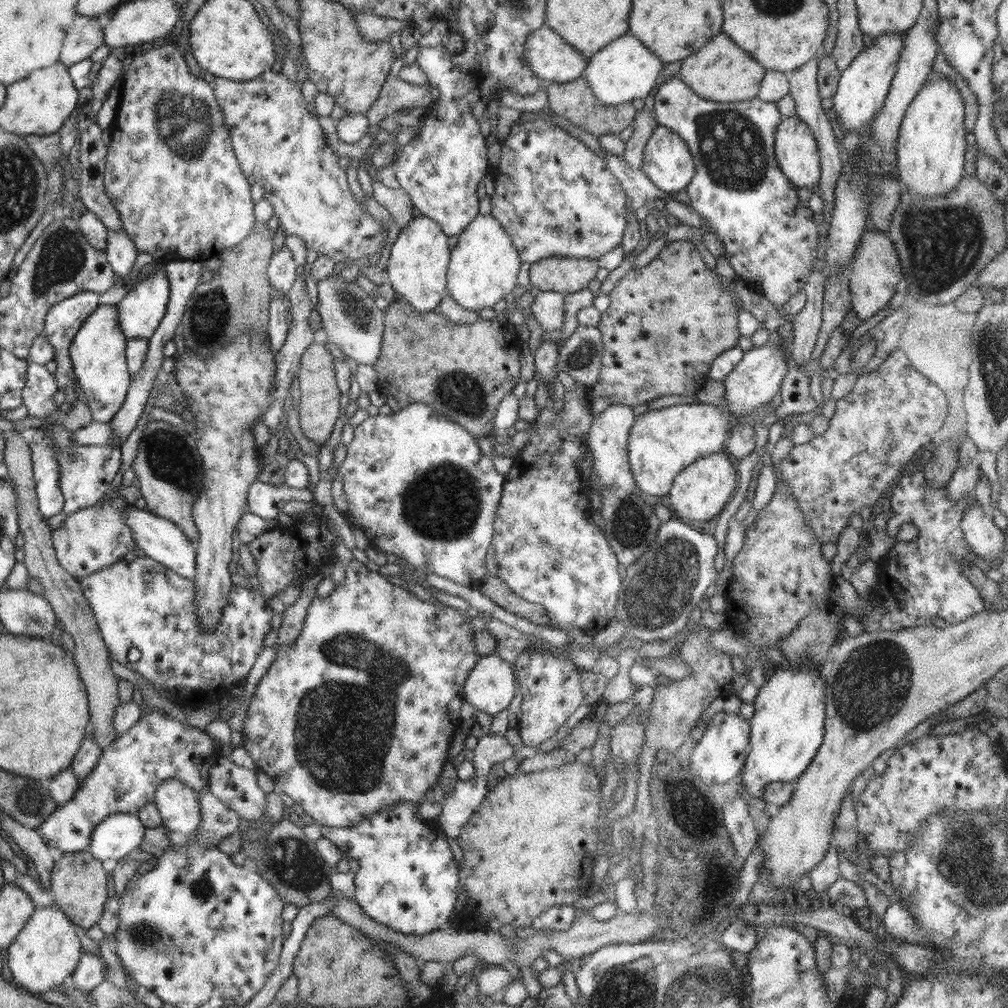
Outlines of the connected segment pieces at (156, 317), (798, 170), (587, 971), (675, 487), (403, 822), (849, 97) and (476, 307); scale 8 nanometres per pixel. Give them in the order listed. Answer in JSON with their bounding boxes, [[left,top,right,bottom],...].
[[118,264,169,341],[775,115,820,188],[575,944,648,1001],[665,450,738,522],[320,802,460,936],[833,33,903,132],[445,215,521,313]]

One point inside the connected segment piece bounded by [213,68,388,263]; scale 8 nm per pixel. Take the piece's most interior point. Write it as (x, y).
(278, 143)

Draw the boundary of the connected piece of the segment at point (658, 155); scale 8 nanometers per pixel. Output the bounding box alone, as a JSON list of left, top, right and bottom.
[641,125,695,194]

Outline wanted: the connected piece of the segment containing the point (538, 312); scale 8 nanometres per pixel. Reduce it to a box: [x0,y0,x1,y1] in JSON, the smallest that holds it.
[530,291,565,331]

